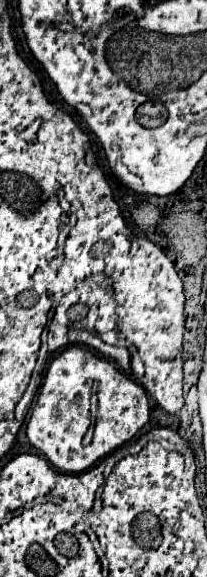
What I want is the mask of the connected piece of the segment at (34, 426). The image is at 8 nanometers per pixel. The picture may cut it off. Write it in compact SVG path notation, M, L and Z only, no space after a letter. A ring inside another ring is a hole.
M71 345L51 361L45 373L27 421L27 439L59 471L80 473L133 439L147 421L149 401L145 389L119 373L107 359ZM65 397L73 397L73 401L65 401ZM65 425L69 425L69 429L65 429Z

